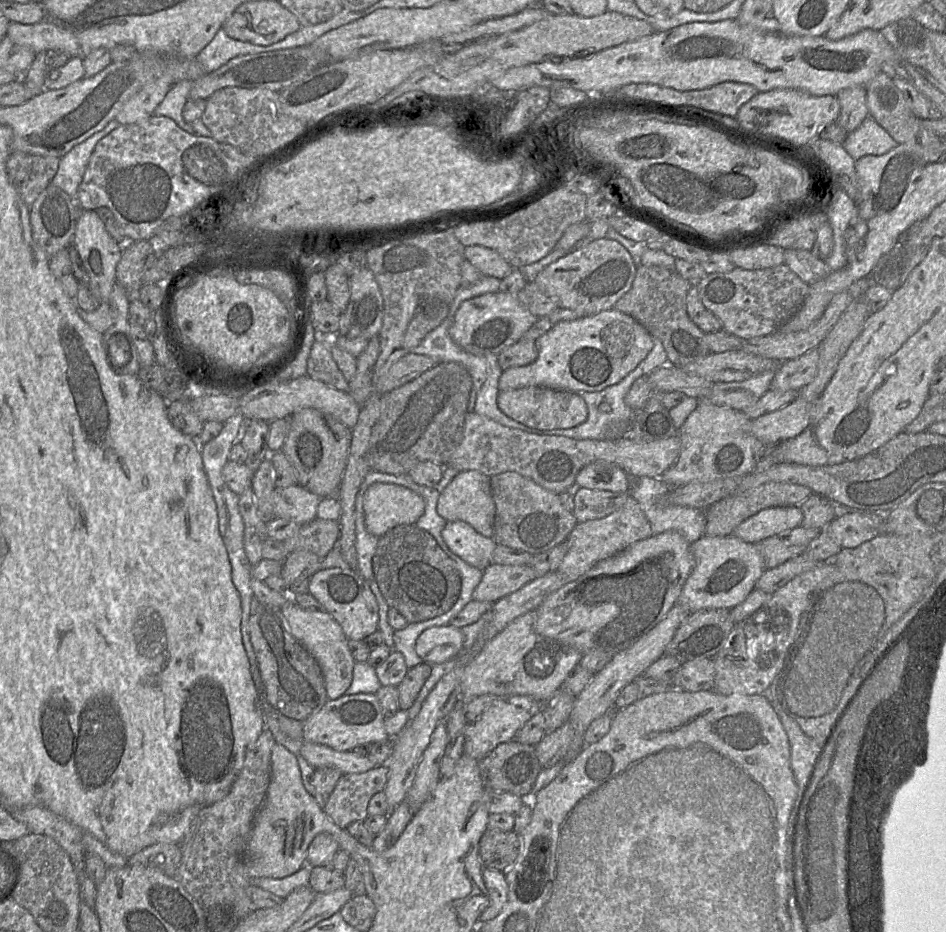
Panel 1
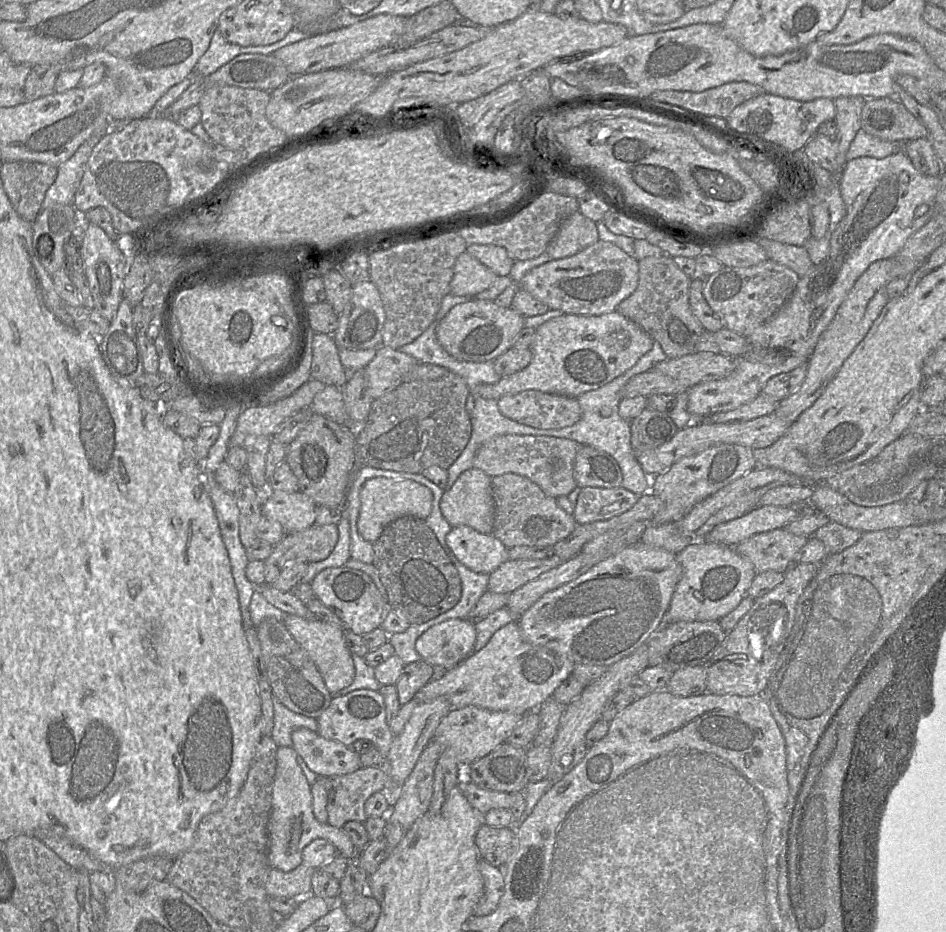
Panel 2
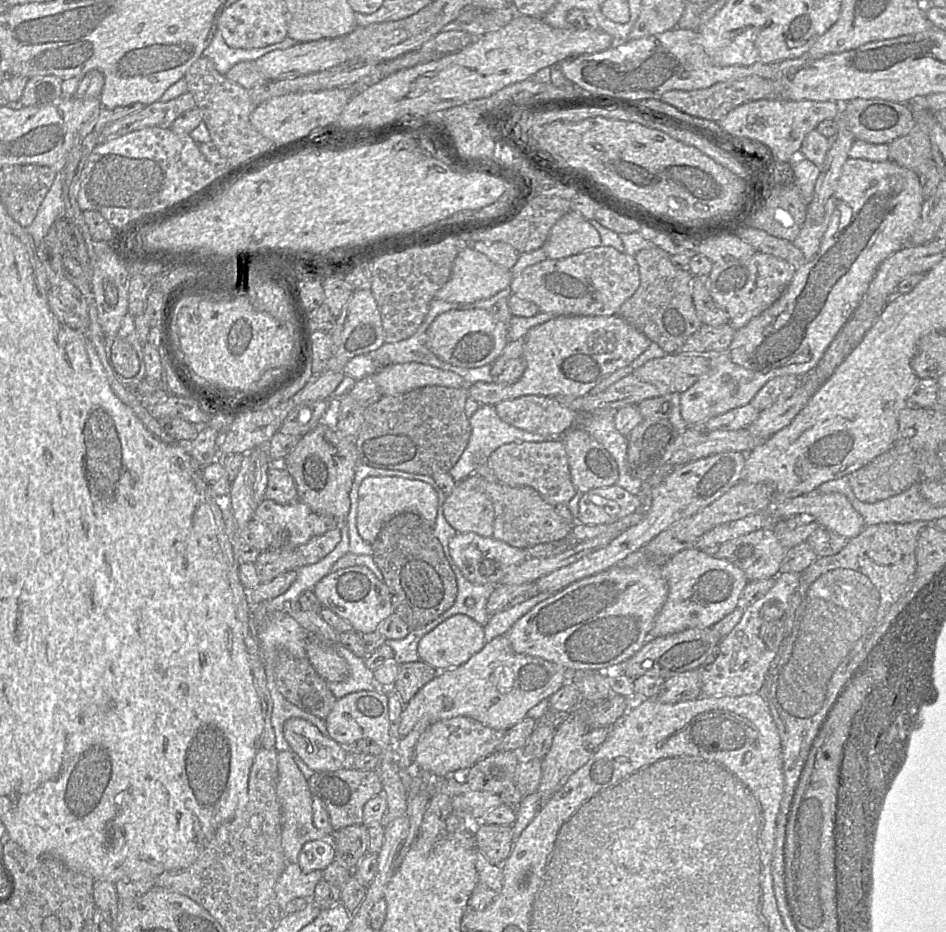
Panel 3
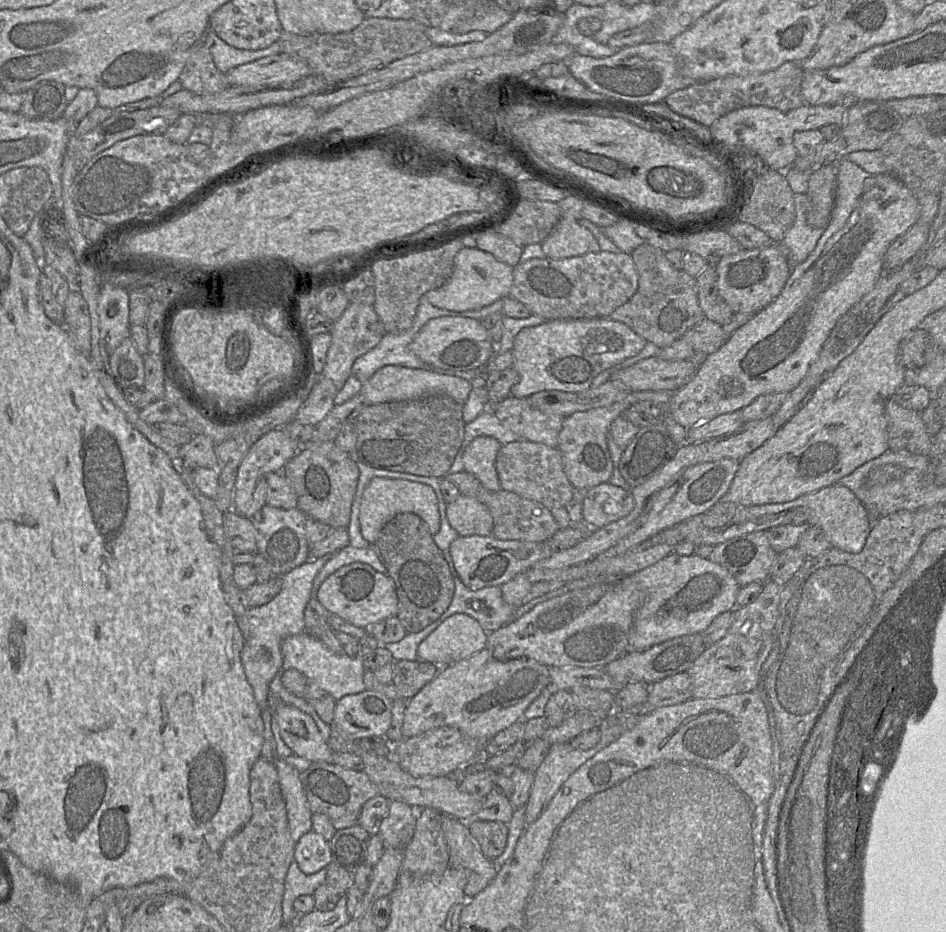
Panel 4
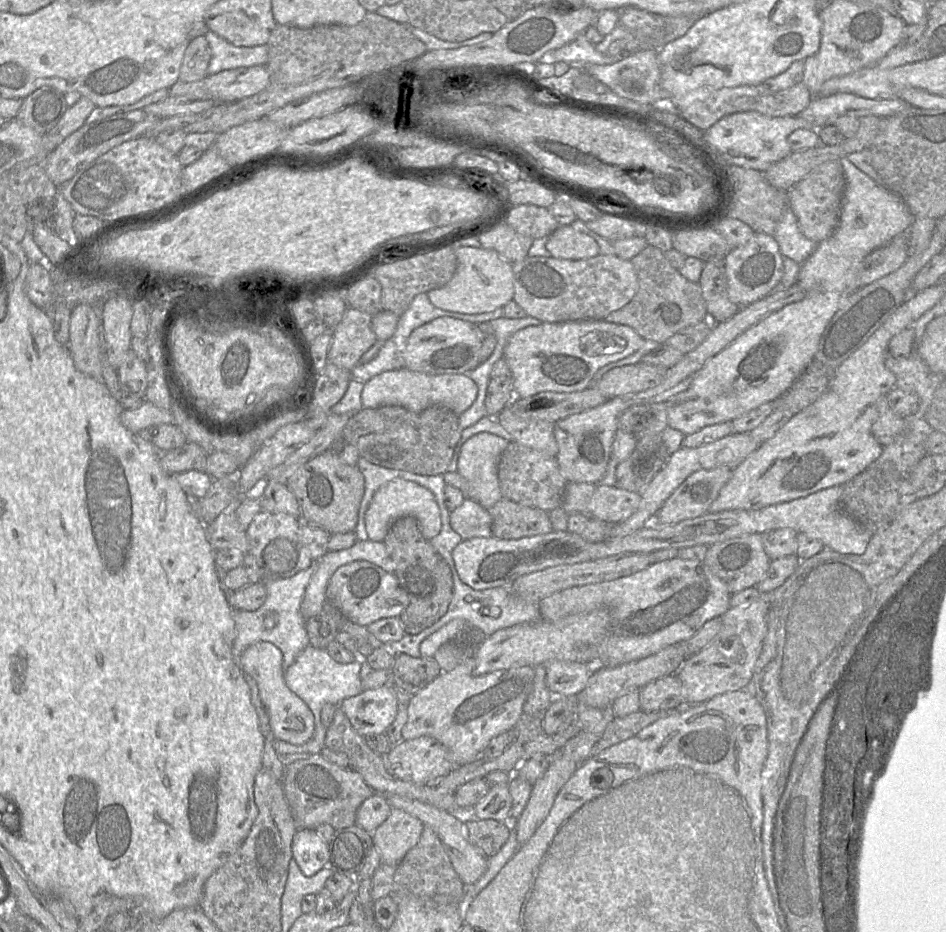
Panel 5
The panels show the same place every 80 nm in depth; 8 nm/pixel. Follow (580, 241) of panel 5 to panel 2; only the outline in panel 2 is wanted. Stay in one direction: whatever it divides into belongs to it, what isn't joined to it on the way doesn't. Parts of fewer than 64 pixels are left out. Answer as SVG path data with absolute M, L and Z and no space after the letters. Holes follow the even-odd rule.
M577 211L561 223L546 253L552 260L558 260L575 255L598 240L596 223Z

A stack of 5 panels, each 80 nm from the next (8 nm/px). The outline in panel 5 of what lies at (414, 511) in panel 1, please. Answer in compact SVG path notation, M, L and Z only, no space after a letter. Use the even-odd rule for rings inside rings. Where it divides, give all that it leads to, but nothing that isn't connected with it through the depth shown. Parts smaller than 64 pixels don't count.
M394 479L382 485L374 494L365 514L368 539L383 542L391 526L406 516L413 516L418 520L421 532L427 540L434 538L441 531L440 509L434 494L429 489L404 479Z

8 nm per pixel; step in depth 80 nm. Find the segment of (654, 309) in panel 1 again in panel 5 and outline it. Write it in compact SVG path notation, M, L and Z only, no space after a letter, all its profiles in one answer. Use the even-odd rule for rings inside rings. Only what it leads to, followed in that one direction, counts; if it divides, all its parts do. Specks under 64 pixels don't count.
M647 245L630 261L637 274L638 291L628 304L607 315L605 321L627 325L645 340L664 344L680 330L703 320L710 320L707 319L700 285L688 280L672 267L663 251Z

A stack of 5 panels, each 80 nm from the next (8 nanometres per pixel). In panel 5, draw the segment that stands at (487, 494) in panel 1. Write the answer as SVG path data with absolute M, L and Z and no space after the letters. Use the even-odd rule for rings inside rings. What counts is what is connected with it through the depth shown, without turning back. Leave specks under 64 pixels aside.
M471 498L450 512L450 523L463 540L492 537L493 519L489 510Z

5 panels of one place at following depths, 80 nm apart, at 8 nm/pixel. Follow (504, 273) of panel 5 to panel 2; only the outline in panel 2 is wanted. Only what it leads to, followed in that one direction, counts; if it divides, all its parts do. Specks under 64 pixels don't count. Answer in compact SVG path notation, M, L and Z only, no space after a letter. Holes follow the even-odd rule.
M465 251L455 261L449 293L475 295L489 288L497 277L490 268Z

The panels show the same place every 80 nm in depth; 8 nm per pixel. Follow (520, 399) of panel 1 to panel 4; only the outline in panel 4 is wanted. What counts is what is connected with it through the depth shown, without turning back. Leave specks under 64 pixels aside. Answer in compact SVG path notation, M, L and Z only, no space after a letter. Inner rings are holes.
M509 396L492 405L499 421L525 441L558 448L558 435L564 416L544 413L530 405L526 398Z

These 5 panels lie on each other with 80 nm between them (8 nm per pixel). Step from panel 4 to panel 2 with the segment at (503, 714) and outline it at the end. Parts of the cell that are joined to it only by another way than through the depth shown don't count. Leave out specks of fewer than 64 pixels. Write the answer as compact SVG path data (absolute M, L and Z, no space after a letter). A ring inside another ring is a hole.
M516 619L499 629L480 651L471 654L458 666L449 669L440 679L431 680L422 687L409 703L401 706L398 715L388 726L392 734L398 736L404 730L406 723L412 717L416 708L438 697L447 698L453 709L477 706L487 710L510 712L524 716L552 697L560 684L572 674L574 667L575 663L566 656L541 646L532 645L524 640L518 619Z

